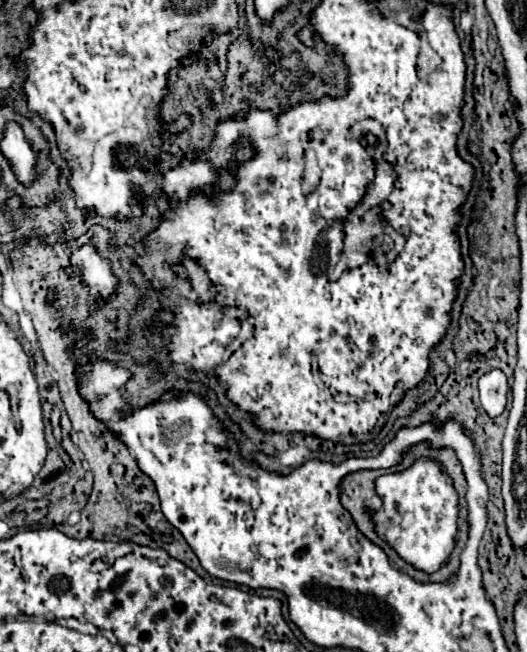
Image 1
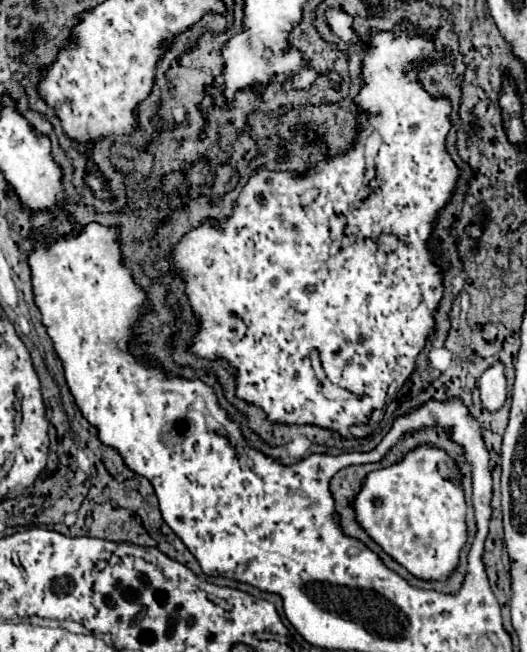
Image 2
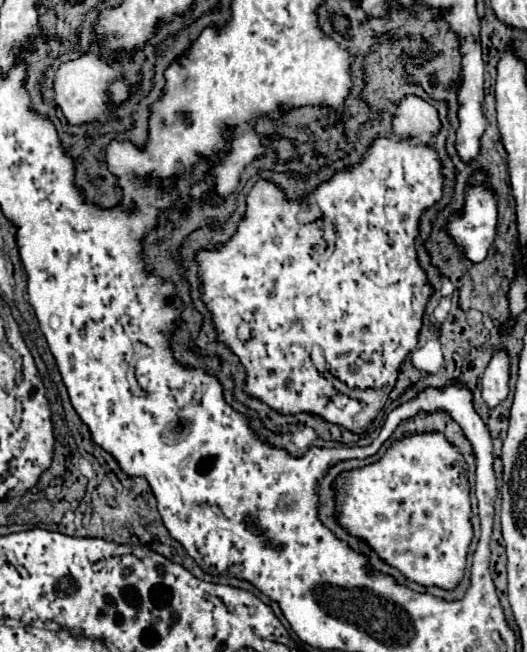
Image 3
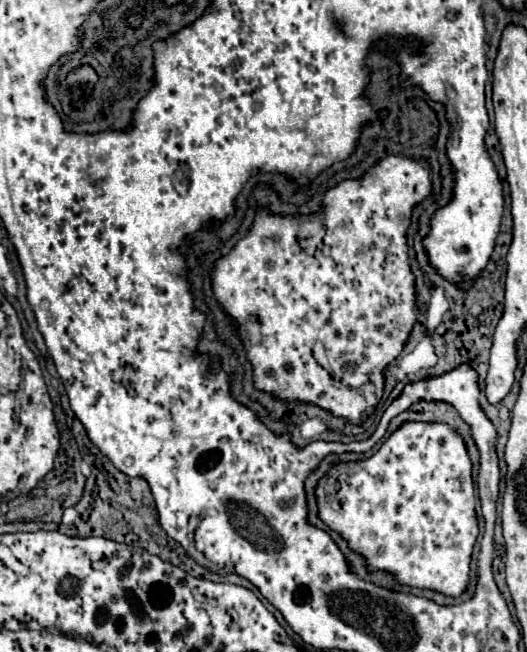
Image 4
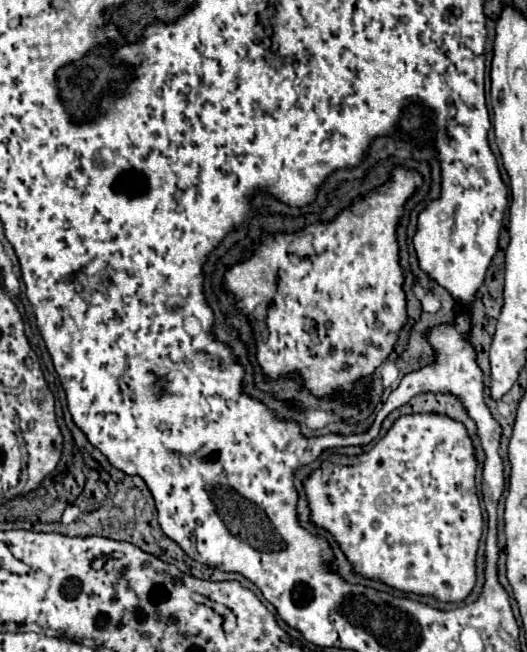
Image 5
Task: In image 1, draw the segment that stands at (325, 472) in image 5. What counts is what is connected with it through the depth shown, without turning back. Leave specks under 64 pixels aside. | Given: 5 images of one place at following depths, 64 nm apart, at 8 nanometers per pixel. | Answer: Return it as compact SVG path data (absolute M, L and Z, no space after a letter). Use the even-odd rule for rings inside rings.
M420 458L402 472L378 476L374 480L376 494L382 498L382 508L370 518L376 534L396 550L396 554L426 574L440 570L448 560L458 540L458 492L452 478L436 460Z

